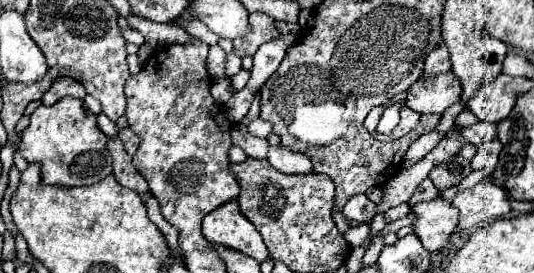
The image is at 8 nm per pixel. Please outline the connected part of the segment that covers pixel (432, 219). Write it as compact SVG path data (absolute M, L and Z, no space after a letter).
M441 197L415 203L411 205L411 211L415 213L413 233L425 245L425 249L427 251L443 249L457 227L459 211L447 199Z

